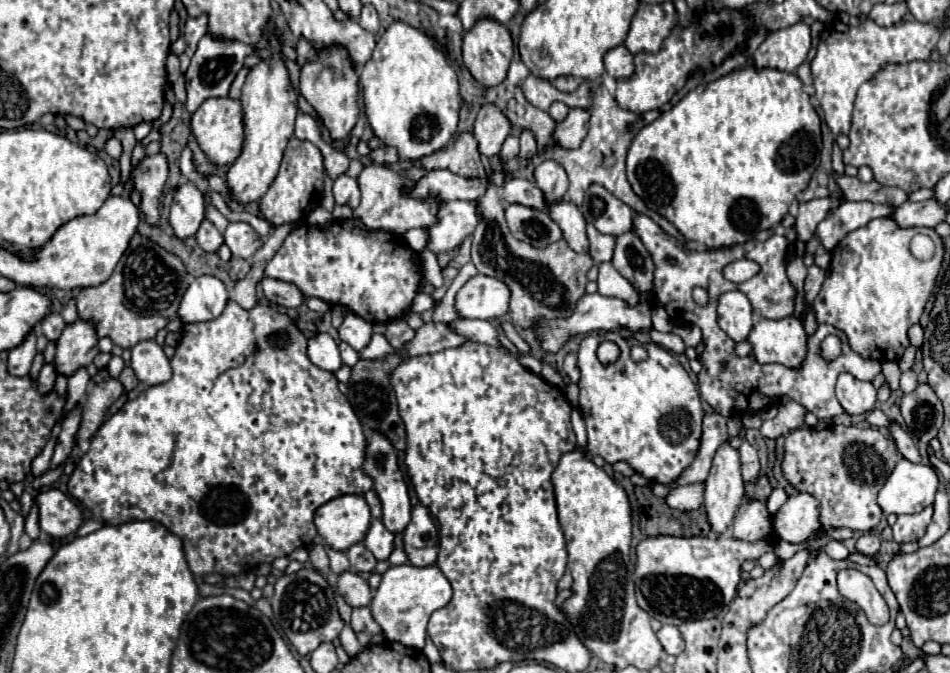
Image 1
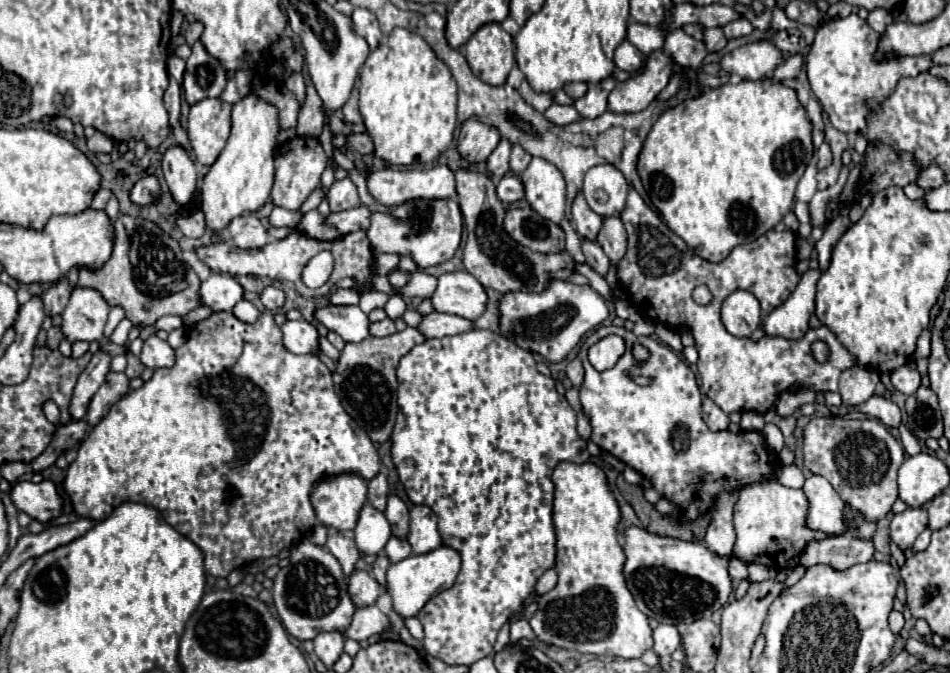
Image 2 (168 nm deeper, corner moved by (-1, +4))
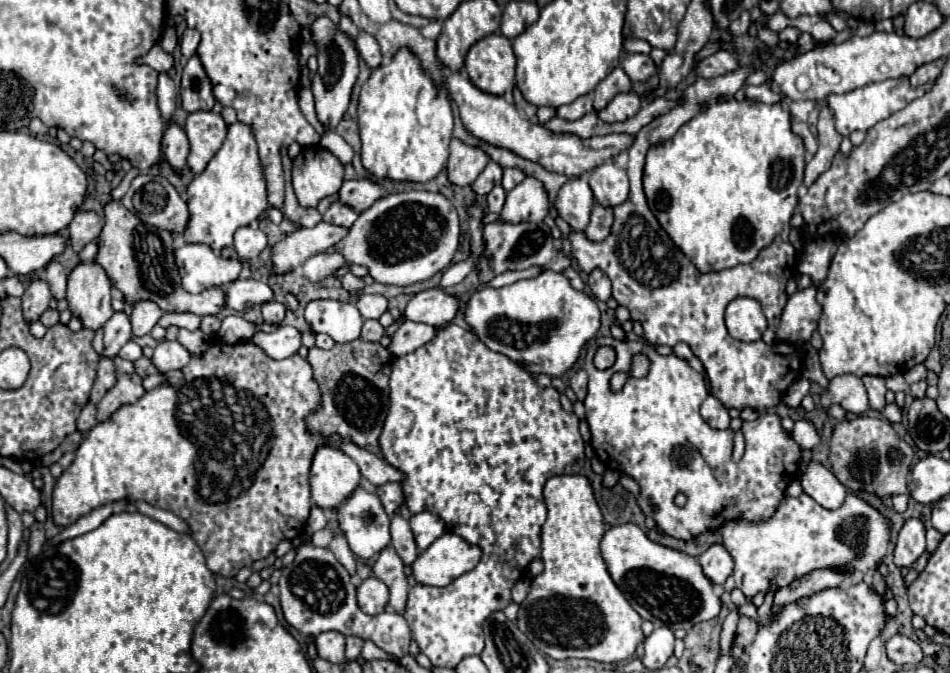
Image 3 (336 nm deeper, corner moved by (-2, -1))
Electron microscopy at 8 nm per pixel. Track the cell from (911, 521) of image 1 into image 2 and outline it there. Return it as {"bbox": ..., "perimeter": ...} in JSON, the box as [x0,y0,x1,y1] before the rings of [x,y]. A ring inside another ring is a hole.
{"bbox":[890,508,928,548],"perimeter":[[[906,508],[902,514],[896,514],[890,522],[890,536],[898,548],[910,548],[920,532],[928,526],[928,514],[924,508]]]}

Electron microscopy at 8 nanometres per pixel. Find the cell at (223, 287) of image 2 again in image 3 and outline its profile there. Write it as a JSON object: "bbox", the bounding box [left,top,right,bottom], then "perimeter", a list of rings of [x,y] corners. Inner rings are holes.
{"bbox":[225,279,275,311],"perimeter":[[[239,279],[229,289],[225,289],[225,293],[227,293],[227,307],[235,311],[245,311],[253,305],[263,305],[271,301],[275,295],[267,283],[257,279]]]}

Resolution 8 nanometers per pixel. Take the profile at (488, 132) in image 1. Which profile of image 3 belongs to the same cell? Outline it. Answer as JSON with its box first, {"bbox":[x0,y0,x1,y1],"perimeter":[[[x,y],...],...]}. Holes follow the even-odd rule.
{"bbox":[447,139,489,187],"perimeter":[[[451,139],[451,155],[447,163],[447,173],[449,173],[449,183],[465,187],[471,185],[477,175],[485,169],[489,163],[489,157],[477,149],[469,147],[459,139]]]}

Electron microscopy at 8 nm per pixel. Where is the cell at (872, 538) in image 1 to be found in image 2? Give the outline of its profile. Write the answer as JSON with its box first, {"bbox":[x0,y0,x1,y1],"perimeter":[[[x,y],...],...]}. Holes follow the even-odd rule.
{"bbox":[800,534,874,570],"perimeter":[[[850,534],[844,536],[832,536],[832,538],[820,538],[818,542],[810,542],[810,546],[806,546],[806,550],[800,554],[800,562],[808,568],[814,564],[830,564],[836,570],[846,570],[858,562],[868,562],[874,554],[874,542],[872,540],[862,540],[862,538],[854,538]]]}

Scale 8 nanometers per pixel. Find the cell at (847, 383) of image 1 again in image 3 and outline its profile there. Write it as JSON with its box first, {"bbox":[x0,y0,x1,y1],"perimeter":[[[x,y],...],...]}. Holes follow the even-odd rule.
{"bbox":[821,375,869,415],"perimeter":[[[837,375],[829,381],[825,391],[821,393],[821,401],[825,407],[841,405],[845,411],[861,415],[869,409],[867,391],[863,387],[863,381],[857,375]]]}

